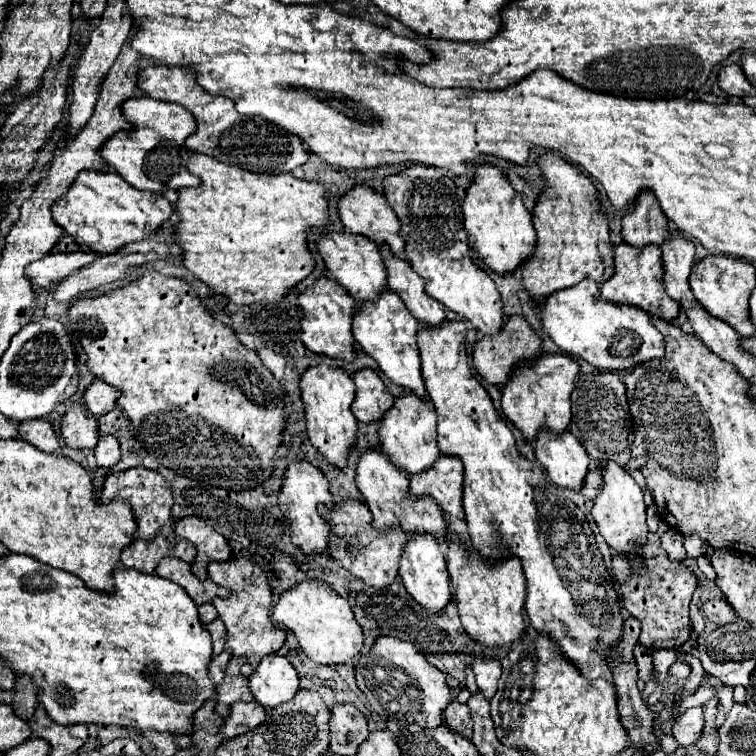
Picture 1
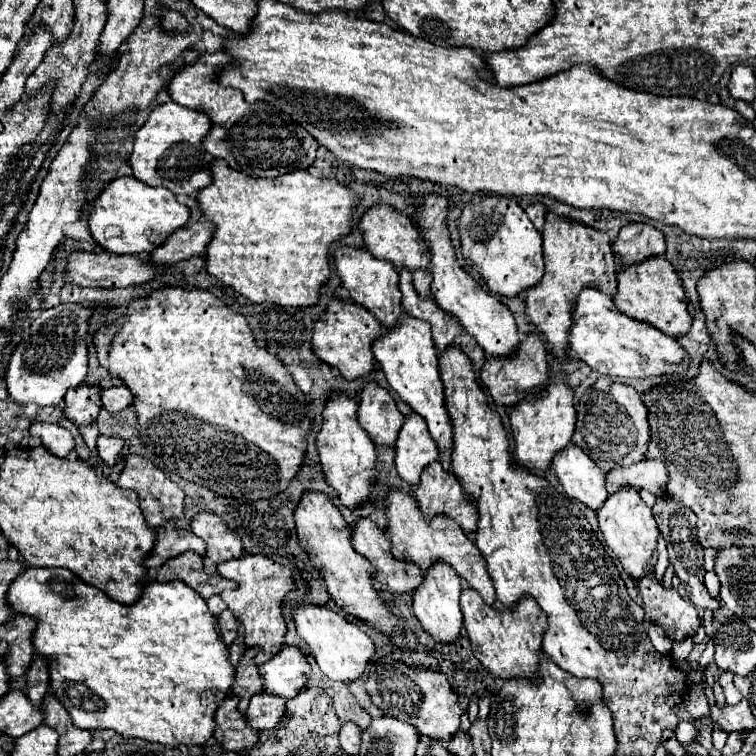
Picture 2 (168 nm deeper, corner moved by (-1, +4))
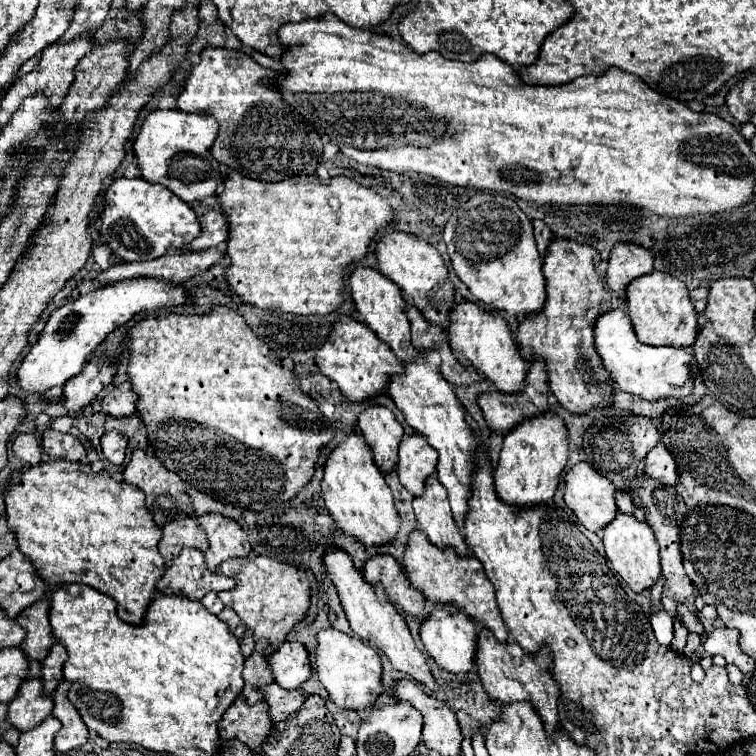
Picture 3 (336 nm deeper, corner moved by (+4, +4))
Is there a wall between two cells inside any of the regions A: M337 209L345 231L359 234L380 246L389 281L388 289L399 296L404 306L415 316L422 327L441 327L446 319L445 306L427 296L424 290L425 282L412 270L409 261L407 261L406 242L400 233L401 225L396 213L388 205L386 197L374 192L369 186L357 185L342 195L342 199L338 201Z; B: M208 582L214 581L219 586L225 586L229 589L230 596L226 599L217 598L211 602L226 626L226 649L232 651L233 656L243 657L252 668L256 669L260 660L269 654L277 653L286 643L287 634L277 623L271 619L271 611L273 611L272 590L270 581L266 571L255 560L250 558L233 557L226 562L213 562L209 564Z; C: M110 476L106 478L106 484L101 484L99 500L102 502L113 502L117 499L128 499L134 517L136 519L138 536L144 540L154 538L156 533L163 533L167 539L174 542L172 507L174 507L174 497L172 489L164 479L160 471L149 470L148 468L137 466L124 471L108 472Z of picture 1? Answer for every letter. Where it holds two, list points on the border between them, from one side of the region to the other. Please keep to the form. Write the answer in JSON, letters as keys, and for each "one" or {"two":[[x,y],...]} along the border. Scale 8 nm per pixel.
{"A":{"two":[[380,246],[382,244],[387,245],[394,253],[405,258]]},"B":"one","C":"one"}

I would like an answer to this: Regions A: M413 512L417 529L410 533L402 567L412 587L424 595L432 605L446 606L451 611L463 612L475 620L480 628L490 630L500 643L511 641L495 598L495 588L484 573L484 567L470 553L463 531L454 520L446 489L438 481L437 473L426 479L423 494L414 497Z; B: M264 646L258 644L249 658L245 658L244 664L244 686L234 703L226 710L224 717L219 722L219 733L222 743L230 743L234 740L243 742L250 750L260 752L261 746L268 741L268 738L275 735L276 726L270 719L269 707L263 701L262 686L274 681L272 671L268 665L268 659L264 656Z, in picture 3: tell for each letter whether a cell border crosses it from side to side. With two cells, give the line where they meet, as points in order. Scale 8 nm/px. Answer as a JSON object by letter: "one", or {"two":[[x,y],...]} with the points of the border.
{"A":{"two":[[418,527],[432,543],[441,549],[449,547],[457,555],[467,556]]},"B":{"two":[[241,692],[248,704],[262,701]]}}

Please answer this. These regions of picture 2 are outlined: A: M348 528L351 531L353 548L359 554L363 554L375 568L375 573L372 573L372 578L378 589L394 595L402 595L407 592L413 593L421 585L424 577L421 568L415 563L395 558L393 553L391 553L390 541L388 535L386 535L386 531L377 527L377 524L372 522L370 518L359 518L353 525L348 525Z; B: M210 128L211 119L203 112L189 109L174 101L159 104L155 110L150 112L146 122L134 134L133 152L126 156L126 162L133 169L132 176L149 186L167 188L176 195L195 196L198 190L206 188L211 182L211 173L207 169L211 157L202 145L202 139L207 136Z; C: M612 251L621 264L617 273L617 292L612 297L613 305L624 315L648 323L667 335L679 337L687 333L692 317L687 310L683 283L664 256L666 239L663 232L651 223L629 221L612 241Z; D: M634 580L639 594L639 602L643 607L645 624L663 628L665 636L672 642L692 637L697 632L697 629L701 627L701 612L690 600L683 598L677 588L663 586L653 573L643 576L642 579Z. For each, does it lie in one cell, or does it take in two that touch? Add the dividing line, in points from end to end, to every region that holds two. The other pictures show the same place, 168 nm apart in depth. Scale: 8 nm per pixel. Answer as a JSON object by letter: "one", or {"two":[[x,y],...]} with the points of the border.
{"A":"one","B":"one","C":{"two":[[663,255],[651,255],[638,262],[621,265]]},"D":"one"}

